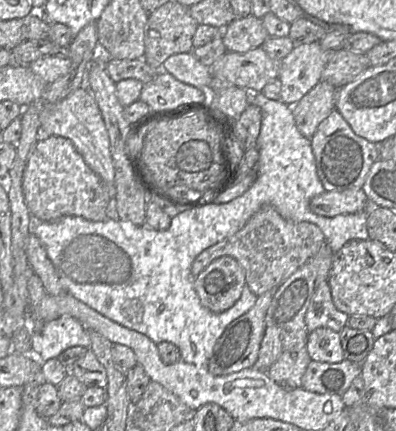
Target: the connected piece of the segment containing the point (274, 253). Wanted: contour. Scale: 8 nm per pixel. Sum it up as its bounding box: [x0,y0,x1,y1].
[191,206,325,296]

